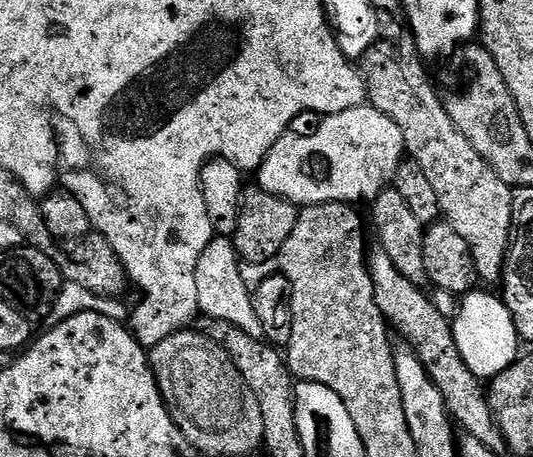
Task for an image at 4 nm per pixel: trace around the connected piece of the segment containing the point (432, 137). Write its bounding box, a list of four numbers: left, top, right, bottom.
[360,23,515,284]

